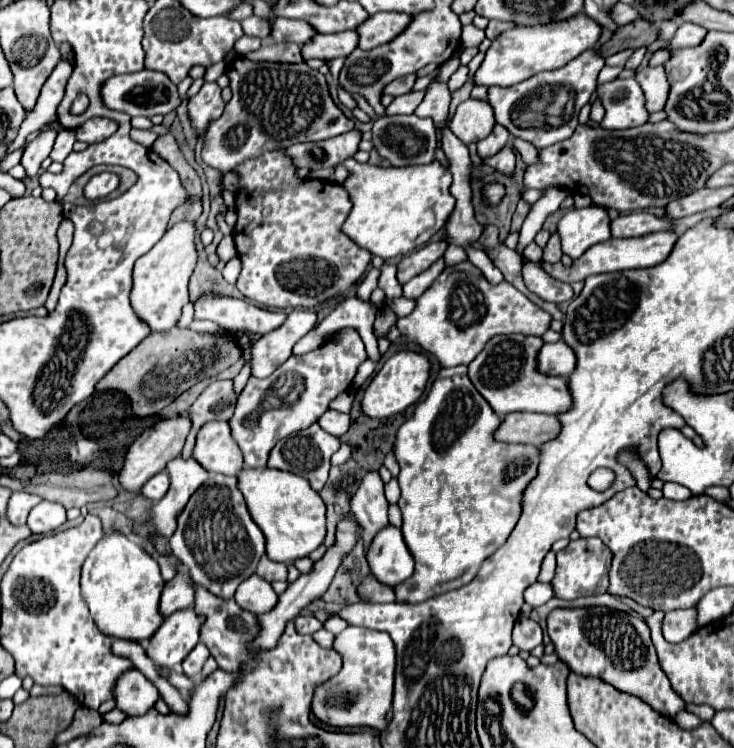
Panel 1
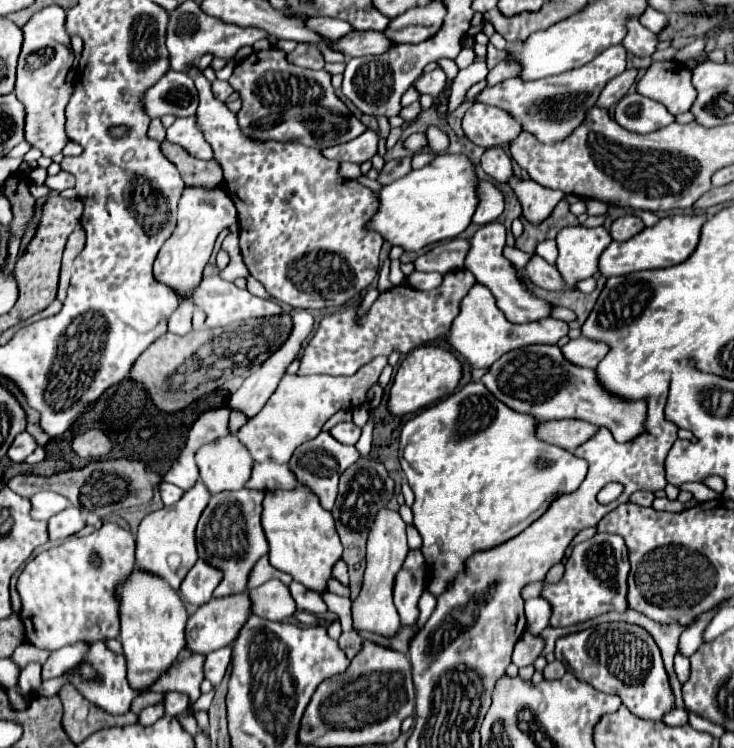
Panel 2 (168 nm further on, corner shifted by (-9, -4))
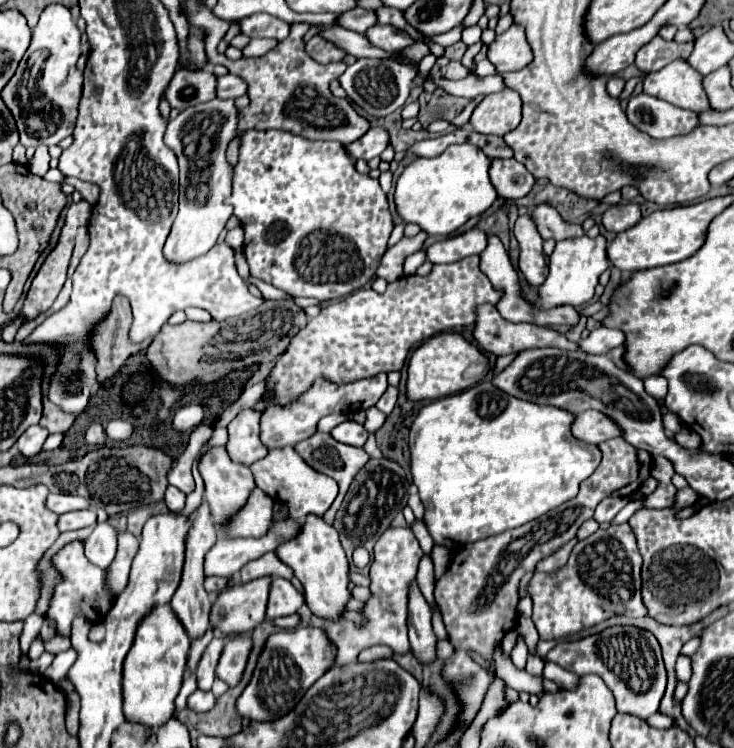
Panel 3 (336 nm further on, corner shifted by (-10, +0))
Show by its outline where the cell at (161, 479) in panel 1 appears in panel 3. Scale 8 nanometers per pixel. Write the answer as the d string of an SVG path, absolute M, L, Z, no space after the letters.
M168 486L166 496L164 496L164 502L166 502L166 506L168 506L170 512L180 512L180 510L184 508L184 498L186 498L186 496L184 496L178 488Z

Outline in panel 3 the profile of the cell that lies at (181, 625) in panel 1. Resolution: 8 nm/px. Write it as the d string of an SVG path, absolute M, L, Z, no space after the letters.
M272 576L238 584L218 596L210 610L210 624L220 634L250 632L266 618Z

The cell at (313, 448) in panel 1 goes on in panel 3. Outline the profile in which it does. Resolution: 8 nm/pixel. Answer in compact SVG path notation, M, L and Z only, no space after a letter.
M316 432L312 438L298 442L296 452L314 470L318 470L338 482L340 494L338 494L336 502L330 506L330 510L324 514L324 520L328 524L332 524L336 510L342 504L342 500L350 488L350 482L354 480L354 474L358 474L358 470L362 470L362 466L366 466L370 456L364 452L364 448L340 444L330 434L324 434L324 432Z

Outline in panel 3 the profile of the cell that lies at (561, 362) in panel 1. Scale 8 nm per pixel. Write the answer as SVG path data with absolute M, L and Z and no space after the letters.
M600 326L600 328L592 330L588 338L580 340L580 346L588 354L608 354L612 348L624 344L624 340L626 340L626 336L622 334L622 330Z

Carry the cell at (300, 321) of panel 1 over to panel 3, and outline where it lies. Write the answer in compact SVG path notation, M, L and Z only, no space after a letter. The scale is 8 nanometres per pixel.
M252 408L240 412L228 424L226 452L238 464L250 466L268 454L266 446L260 442L260 414Z

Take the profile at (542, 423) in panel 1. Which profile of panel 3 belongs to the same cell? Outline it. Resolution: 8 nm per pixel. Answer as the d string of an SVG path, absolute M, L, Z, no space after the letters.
M586 410L578 414L576 422L572 424L572 432L576 438L580 438L586 444L600 444L610 438L622 436L618 424L598 410Z

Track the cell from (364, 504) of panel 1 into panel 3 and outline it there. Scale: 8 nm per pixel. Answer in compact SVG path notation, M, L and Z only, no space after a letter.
M388 528L380 536L380 540L374 546L374 560L370 564L372 598L366 602L366 608L364 608L364 616L368 618L368 624L364 628L356 628L350 622L340 622L340 624L326 622L324 624L324 632L336 648L334 666L346 666L350 662L356 662L358 654L364 648L370 648L376 644L390 646L396 654L410 652L408 626L406 626L408 590L410 590L410 582L416 578L416 570L418 570L422 556L424 552L410 528Z

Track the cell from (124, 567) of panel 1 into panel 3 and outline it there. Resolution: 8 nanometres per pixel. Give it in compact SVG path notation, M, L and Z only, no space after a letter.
M158 606L154 608L138 626L134 646L130 648L126 660L124 660L124 680L122 680L122 696L124 696L124 714L126 720L132 724L142 724L144 728L154 730L156 726L164 726L170 718L176 714L174 700L180 692L182 686L182 676L186 670L186 660L188 660L188 650L190 650L190 638L186 630L180 626L180 620L172 614L170 606Z

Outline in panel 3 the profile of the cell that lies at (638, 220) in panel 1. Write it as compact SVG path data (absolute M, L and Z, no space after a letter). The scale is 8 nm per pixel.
M620 202L602 214L602 226L610 232L622 232L632 228L641 218L640 205L636 202Z

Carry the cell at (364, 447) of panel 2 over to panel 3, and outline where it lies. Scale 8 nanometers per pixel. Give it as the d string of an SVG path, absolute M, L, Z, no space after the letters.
M372 406L372 408L366 410L366 424L364 424L364 426L366 426L366 430L368 430L370 434L374 434L374 432L384 424L384 420L386 420L386 416Z

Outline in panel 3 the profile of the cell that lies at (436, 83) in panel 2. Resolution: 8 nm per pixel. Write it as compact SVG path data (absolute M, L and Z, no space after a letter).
M450 62L450 64L446 64L446 66L440 70L440 74L442 74L444 78L450 78L450 80L460 80L460 78L470 76L472 72L470 72L462 62Z

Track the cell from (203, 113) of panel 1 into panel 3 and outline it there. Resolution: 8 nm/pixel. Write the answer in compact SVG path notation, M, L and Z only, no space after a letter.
M226 74L218 78L218 98L226 100L226 98L238 98L244 96L248 90L248 84L234 74Z

